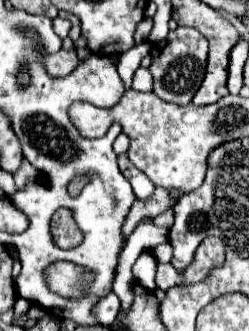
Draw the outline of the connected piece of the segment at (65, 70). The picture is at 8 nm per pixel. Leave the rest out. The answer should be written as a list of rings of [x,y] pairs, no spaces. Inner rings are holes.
[[[57,51],[57,53],[47,53],[43,57],[43,67],[51,77],[67,77],[75,67],[79,65],[79,59],[75,51]]]

